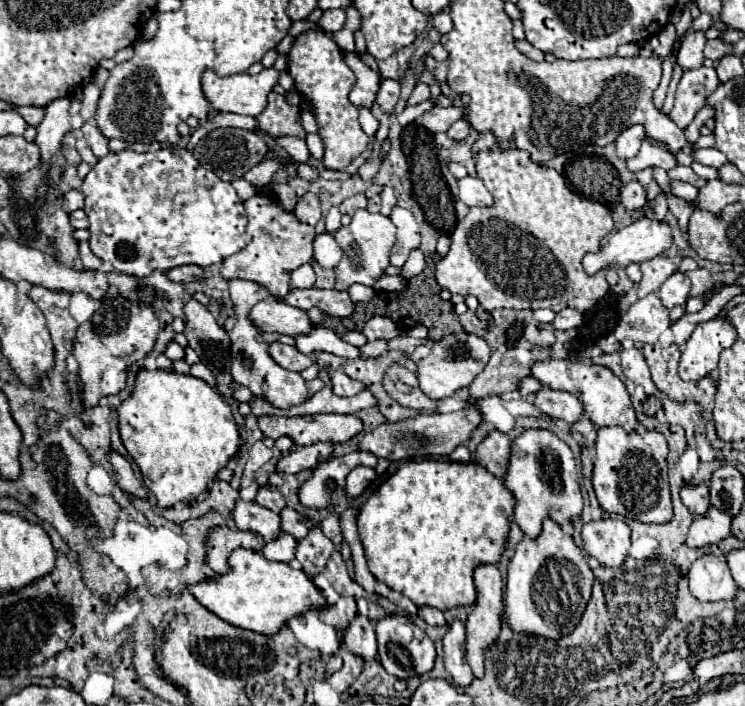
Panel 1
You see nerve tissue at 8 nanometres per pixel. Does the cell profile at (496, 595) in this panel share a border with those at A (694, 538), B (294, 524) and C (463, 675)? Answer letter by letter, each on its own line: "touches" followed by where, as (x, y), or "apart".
A: apart
B: apart
C: touches (465, 652)

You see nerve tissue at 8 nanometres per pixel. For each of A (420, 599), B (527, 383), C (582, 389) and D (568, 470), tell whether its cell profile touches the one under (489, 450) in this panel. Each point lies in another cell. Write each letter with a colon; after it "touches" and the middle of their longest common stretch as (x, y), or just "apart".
A: touches (487, 470)
B: apart
C: apart
D: touches (508, 458)

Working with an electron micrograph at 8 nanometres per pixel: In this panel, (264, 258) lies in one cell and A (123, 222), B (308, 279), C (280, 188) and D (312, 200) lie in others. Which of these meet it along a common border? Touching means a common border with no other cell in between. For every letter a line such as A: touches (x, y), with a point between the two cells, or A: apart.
A: touches (245, 233)
B: touches (292, 271)
C: touches (280, 202)
D: touches (302, 221)

